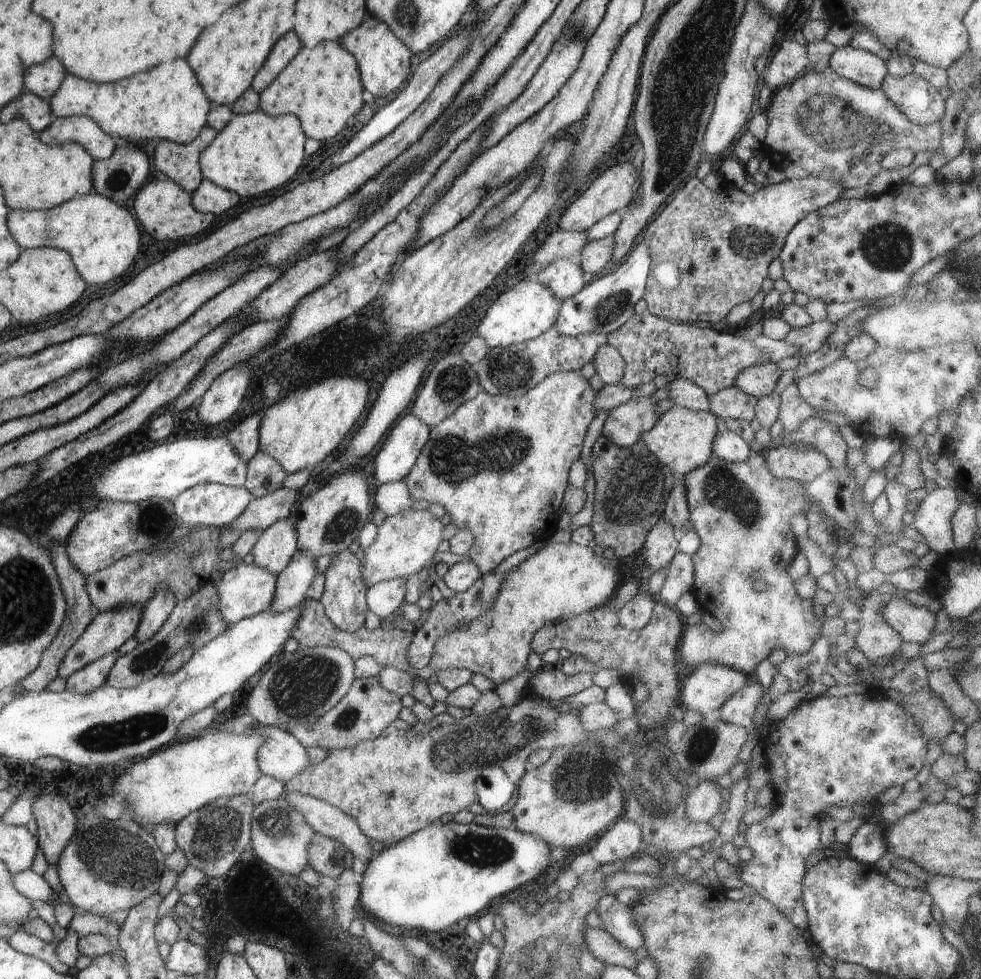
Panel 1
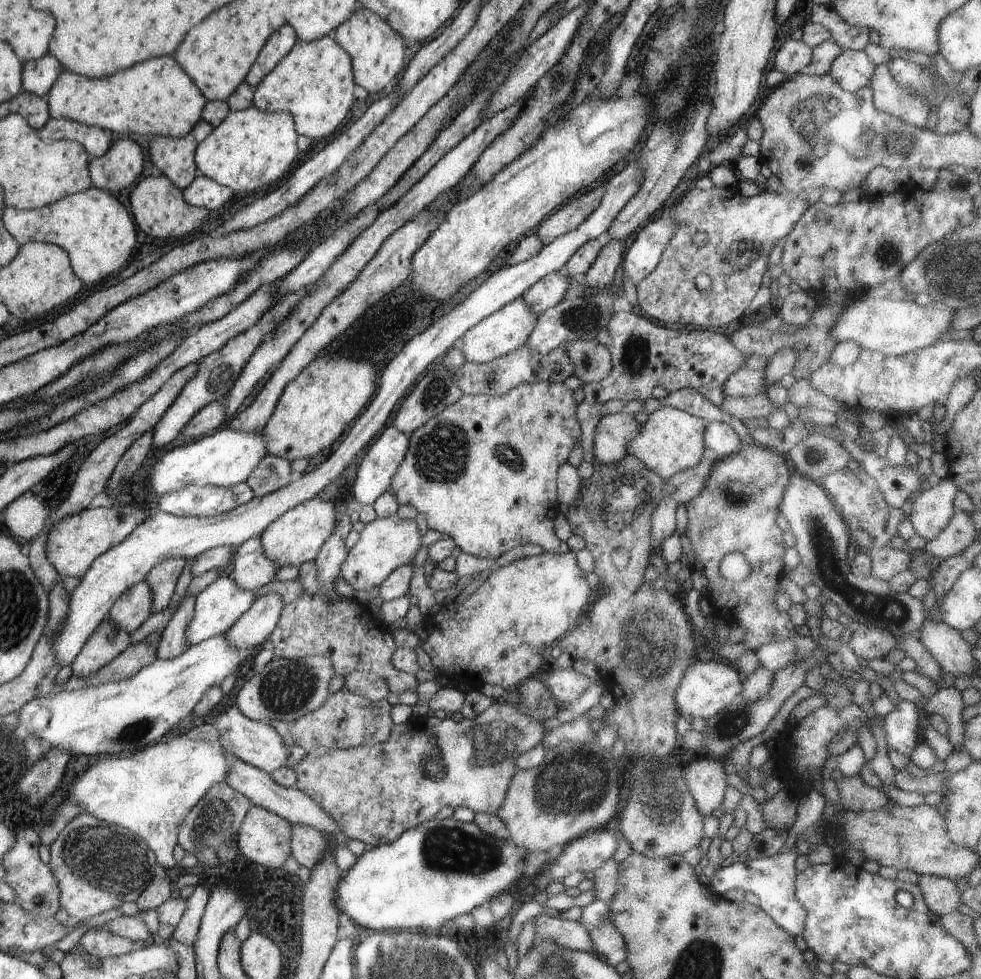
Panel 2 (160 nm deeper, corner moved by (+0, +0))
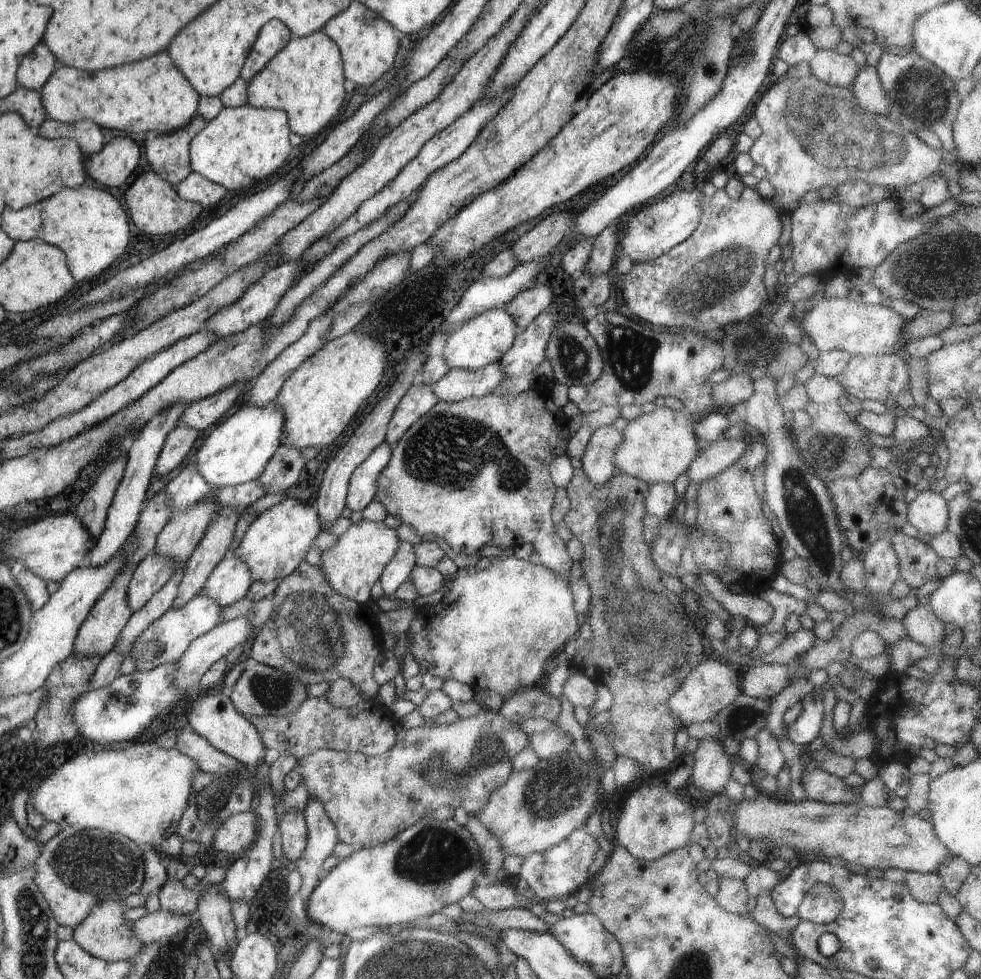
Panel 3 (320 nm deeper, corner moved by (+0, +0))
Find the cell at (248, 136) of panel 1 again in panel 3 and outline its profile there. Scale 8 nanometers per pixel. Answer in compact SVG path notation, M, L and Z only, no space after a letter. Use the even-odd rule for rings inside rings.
M248 104L239 107L224 107L216 118L207 121L206 128L202 129L190 144L191 170L231 190L242 190L250 186L250 178L264 178L272 174L278 166L282 166L284 158L290 152L289 120L286 120L284 111L278 109L264 109Z

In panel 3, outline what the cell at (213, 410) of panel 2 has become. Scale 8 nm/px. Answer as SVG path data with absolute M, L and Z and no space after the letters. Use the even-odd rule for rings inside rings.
M178 425L172 429L156 461L154 476L166 476L172 470L180 469L199 444L199 436L200 433L197 430L184 425Z

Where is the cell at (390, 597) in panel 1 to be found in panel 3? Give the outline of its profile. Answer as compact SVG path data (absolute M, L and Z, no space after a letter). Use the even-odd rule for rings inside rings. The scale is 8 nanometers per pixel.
M407 541L400 542L398 552L388 561L379 580L385 596L392 598L396 589L402 583L410 580L412 569L415 567L415 548Z

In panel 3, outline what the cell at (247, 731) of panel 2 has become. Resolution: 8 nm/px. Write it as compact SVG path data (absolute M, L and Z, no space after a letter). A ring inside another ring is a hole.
M206 692L199 694L199 697L191 702L187 719L195 733L202 735L214 748L235 758L240 764L250 768L263 765L266 746L262 735L246 716L236 710L235 703L228 695Z

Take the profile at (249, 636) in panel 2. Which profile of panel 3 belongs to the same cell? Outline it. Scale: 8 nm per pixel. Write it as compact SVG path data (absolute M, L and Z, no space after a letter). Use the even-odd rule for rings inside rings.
M247 617L222 622L207 633L196 637L179 658L179 674L175 682L185 691L198 684L204 673L214 662L227 656L238 644L246 644L253 625Z

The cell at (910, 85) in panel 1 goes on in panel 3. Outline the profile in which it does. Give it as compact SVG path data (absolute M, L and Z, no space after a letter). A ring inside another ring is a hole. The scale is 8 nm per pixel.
M860 66L850 88L857 103L870 114L884 115L891 109L876 67Z

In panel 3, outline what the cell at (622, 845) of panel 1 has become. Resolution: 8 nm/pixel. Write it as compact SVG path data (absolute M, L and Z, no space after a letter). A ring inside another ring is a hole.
M586 825L574 829L556 846L545 851L529 854L524 858L519 876L524 878L534 892L534 900L540 902L551 901L555 898L568 898L591 880L588 867L594 860L594 854L599 850L599 844Z

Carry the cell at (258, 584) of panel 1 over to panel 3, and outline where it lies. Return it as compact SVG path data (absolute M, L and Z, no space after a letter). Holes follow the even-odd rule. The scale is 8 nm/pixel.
M200 595L189 600L184 606L168 609L132 643L128 655L136 664L136 671L149 671L160 665L178 662L196 637L207 633L222 622L222 614L224 607L215 599Z

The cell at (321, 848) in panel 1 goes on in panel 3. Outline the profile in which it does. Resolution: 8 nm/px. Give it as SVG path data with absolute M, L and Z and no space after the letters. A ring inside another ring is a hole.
M289 810L282 814L277 823L277 830L282 836L282 850L291 861L302 856L306 846L308 827L301 810Z

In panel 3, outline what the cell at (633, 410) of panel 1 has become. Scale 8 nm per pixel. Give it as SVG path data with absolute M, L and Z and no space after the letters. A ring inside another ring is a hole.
M612 425L601 426L591 435L583 456L577 460L577 465L593 485L602 486L609 478L616 476L613 458L616 447L623 438L623 432Z

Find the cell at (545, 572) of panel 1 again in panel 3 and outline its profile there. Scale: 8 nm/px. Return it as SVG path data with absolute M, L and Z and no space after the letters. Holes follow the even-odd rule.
M513 556L495 560L484 570L459 569L446 580L438 596L419 603L417 617L408 630L408 638L412 639L411 653L423 673L444 681L458 680L468 684L474 692L489 689L505 700L519 689L538 684L546 660L562 651L570 639L584 634L582 618L574 611L568 579L560 578L543 564L535 565Z

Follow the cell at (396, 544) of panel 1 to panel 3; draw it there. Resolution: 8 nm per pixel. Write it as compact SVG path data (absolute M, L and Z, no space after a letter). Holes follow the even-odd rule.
M362 520L358 525L350 525L333 547L322 551L320 568L333 590L364 605L371 600L370 590L374 582L382 576L388 561L398 552L399 546L396 530L387 527L383 522Z

